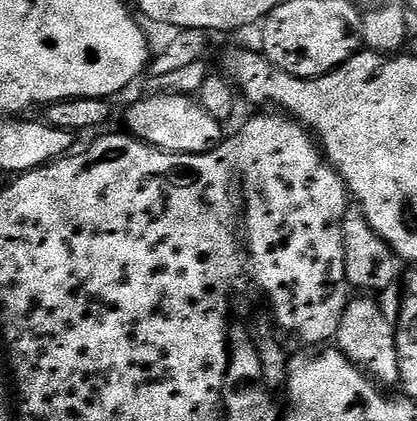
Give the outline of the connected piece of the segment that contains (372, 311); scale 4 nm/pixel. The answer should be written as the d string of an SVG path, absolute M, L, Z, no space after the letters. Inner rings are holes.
M357 294L345 305L335 337L336 347L349 361L382 389L393 390L400 385L399 350L395 346L395 324L369 294Z

